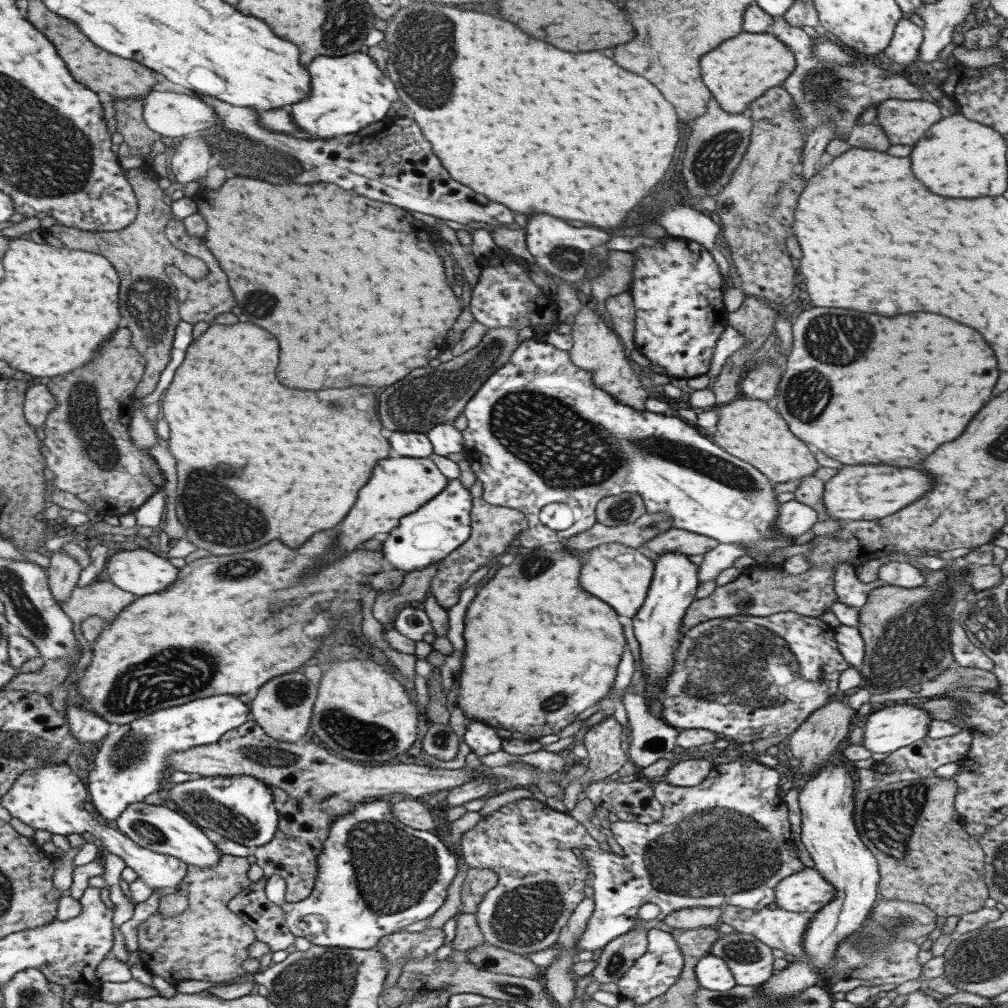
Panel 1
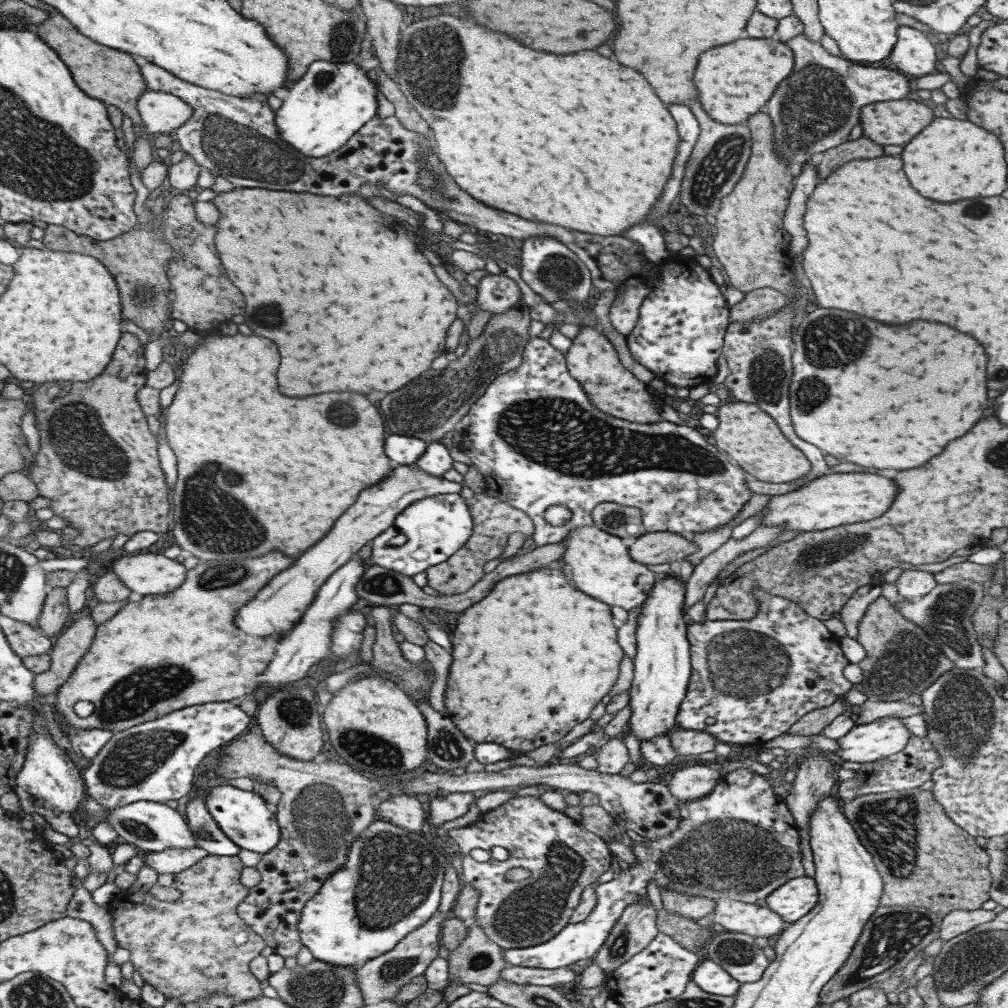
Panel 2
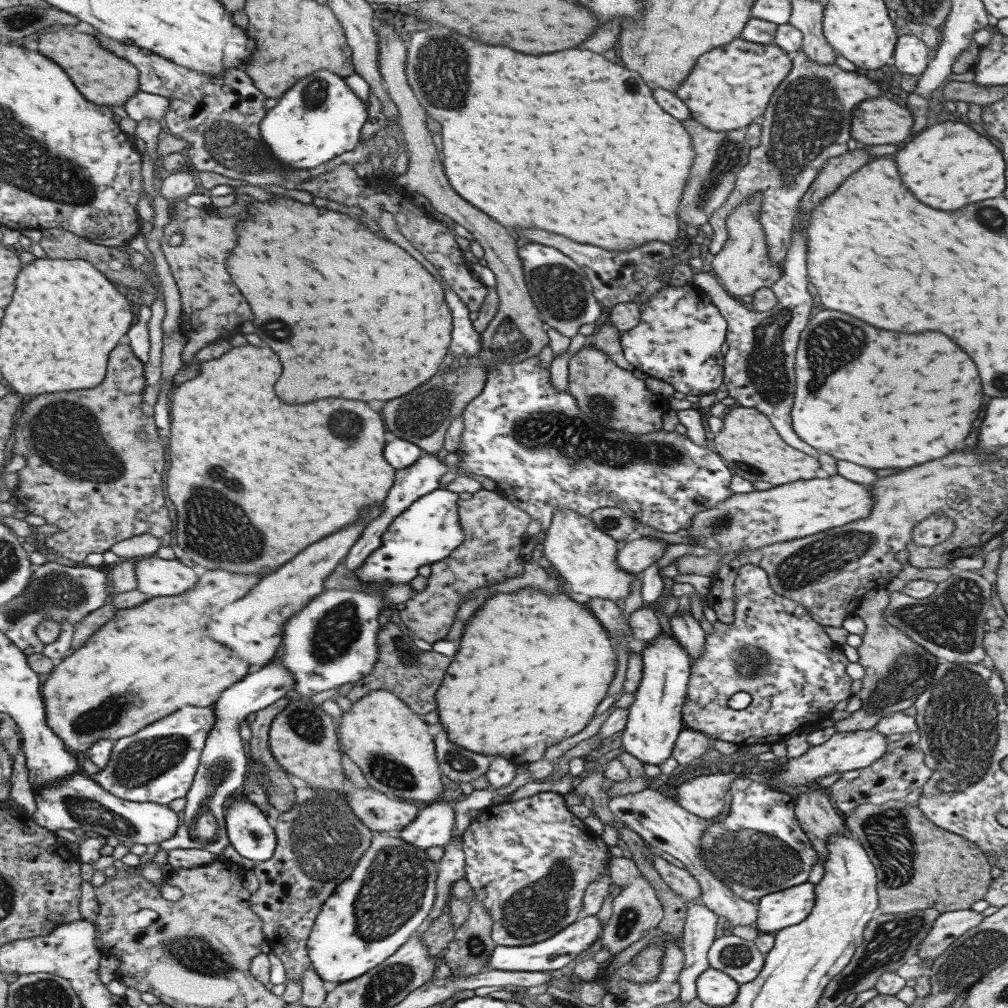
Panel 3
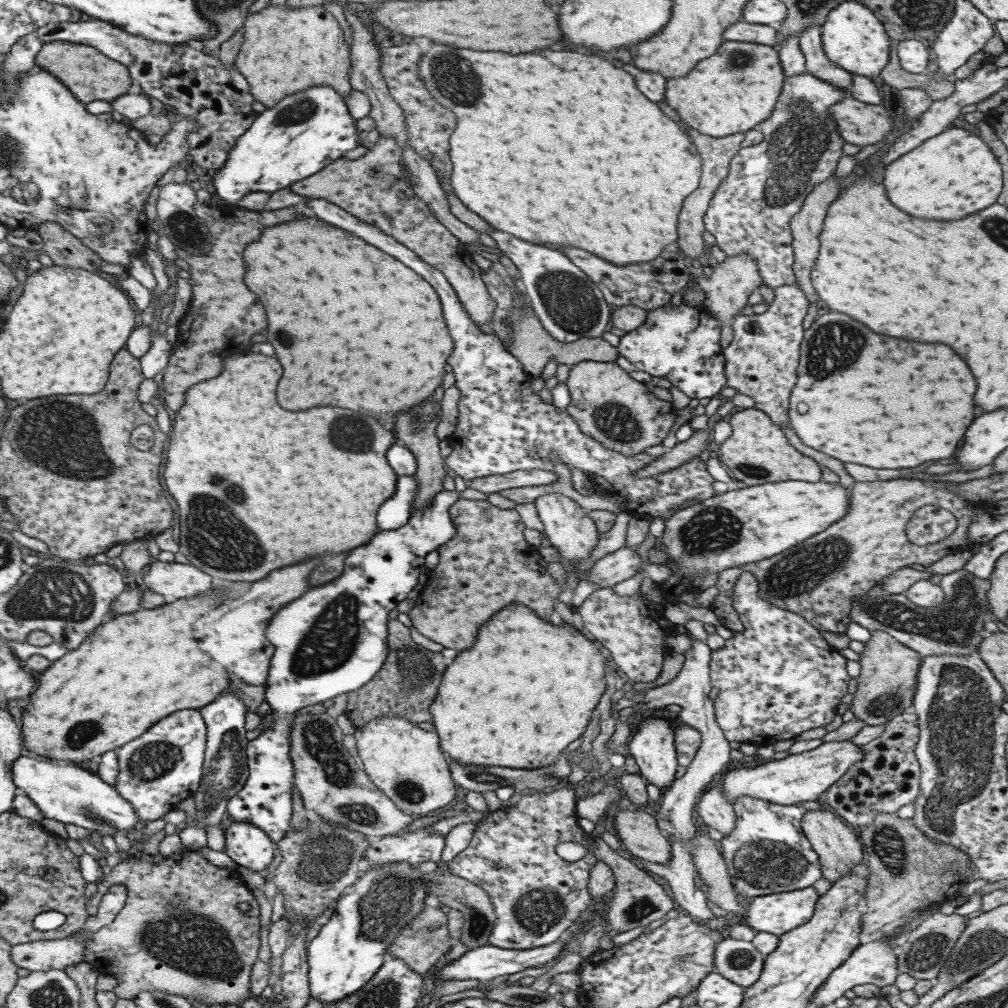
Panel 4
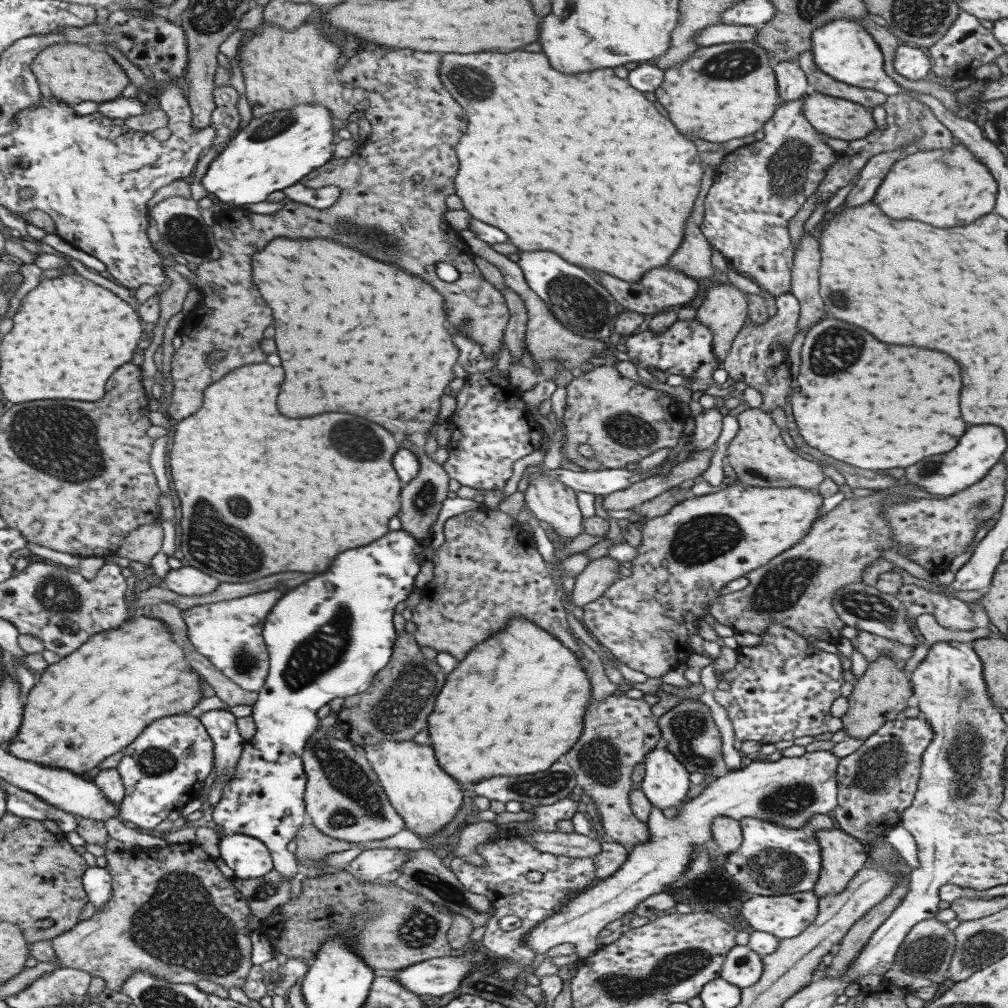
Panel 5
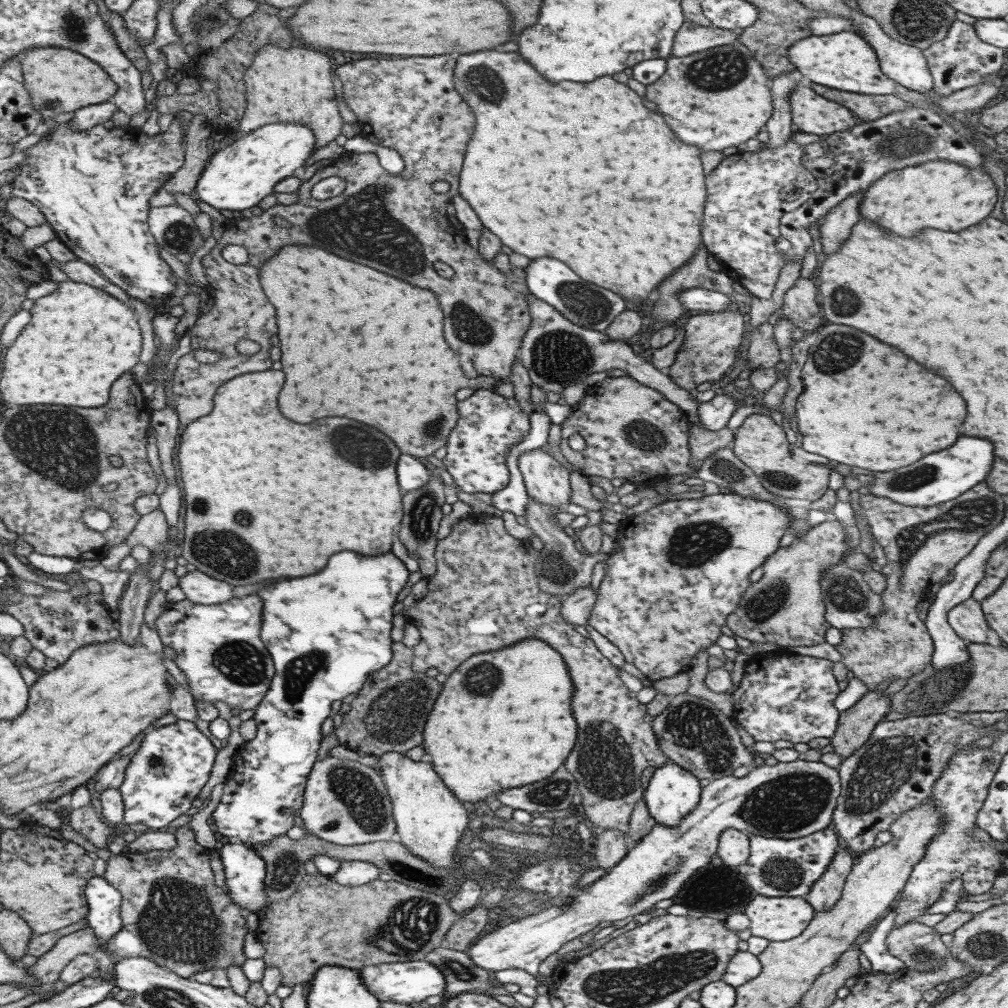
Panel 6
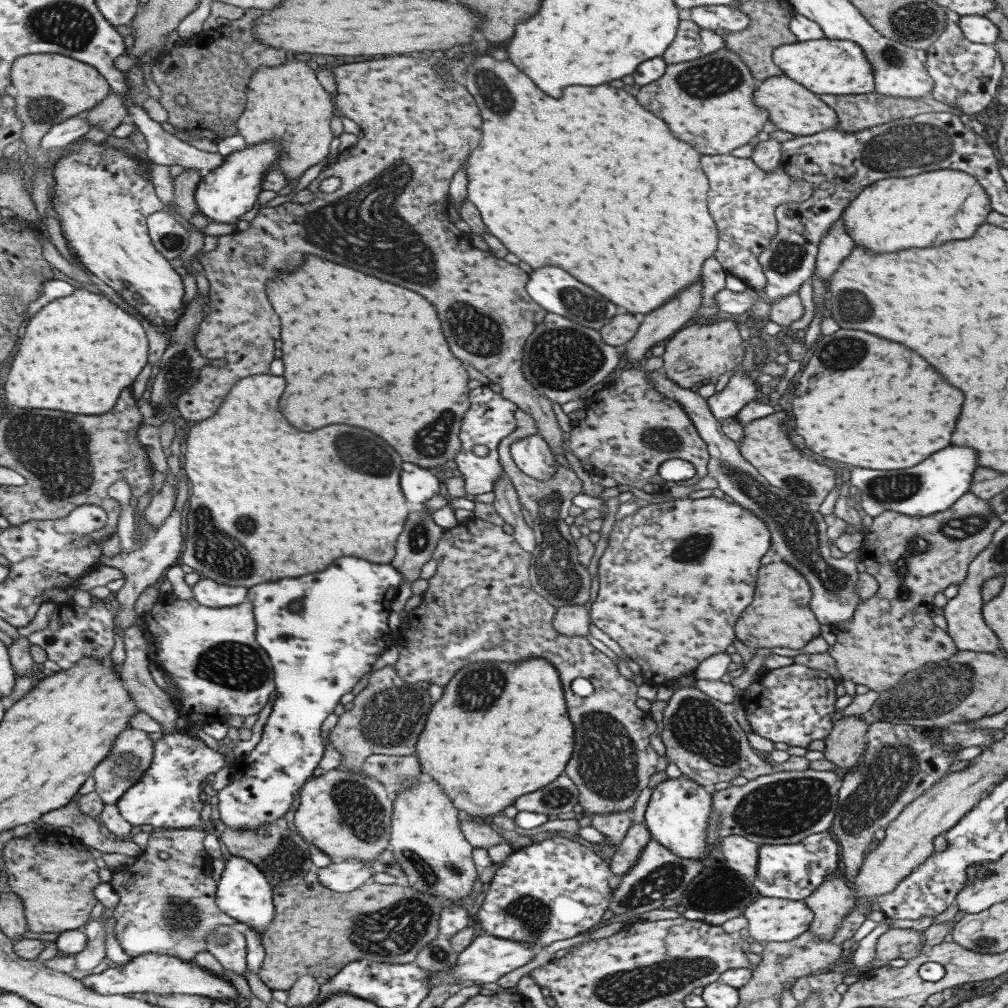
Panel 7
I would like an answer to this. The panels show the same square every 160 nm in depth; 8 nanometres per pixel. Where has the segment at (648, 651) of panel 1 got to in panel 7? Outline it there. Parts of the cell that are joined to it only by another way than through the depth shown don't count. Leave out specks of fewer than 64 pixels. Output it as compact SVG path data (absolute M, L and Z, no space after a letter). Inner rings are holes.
M684 775L669 778L652 789L651 797L645 809L645 828L649 832L649 840L655 840L669 852L682 859L695 859L706 862L707 827L711 814L711 798L708 788L701 787Z

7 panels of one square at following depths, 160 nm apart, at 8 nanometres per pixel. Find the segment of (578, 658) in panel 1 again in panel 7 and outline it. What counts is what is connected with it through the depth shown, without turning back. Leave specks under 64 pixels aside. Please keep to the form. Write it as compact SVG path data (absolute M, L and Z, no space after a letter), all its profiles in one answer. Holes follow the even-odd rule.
M525 659L517 663L497 663L493 661L474 662L457 670L454 675L444 686L443 694L437 702L432 703L430 711L426 716L426 721L422 731L416 740L416 749L414 755L417 757L420 772L422 775L427 775L433 780L440 790L451 800L454 808L457 808L460 814L469 816L479 816L479 818L487 820L493 814L501 813L505 807L511 806L521 794L531 794L533 790L537 791L541 787L547 786L549 782L553 782L565 768L569 756L571 756L571 748L573 748L573 726L567 718L565 712L565 700L563 700L562 686L559 680L556 668L545 659Z

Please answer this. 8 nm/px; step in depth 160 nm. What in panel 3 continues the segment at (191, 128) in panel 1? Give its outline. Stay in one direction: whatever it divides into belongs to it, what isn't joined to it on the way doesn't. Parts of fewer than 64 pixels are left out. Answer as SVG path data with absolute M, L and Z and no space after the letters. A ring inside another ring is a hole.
M137 91L124 102L124 110L127 116L135 122L144 118L162 121L169 106L169 99L165 97Z

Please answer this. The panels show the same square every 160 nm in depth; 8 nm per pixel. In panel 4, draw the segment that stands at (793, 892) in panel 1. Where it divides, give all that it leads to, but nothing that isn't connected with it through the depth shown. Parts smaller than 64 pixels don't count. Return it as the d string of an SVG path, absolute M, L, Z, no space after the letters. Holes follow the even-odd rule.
M814 886L756 896L741 921L756 932L779 936L800 927L813 916L817 897Z

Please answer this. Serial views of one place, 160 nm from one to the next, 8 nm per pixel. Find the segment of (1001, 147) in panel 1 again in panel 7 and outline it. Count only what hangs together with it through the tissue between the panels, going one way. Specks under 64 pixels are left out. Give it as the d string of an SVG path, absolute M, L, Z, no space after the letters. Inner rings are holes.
M937 169L913 176L876 180L857 193L840 217L845 232L855 244L861 244L871 252L897 252L905 248L931 248L947 240L971 238L977 226L985 223L991 209L987 193L973 176L953 169Z

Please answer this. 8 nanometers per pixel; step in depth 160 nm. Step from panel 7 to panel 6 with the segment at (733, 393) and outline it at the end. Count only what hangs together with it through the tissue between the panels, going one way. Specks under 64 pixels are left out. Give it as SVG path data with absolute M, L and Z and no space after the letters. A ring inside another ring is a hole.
M727 390L725 393L720 393L707 402L698 403L696 408L697 419L699 423L705 427L707 431L717 431L723 429L731 414L737 408L733 401L733 394Z

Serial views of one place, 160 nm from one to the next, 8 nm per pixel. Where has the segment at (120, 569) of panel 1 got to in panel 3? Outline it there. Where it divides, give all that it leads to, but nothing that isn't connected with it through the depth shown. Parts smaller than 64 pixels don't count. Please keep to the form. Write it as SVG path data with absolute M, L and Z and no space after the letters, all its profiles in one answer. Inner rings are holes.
M157 556L143 557L134 564L136 588L148 597L180 595L193 588L198 569L187 567L177 559L161 560Z

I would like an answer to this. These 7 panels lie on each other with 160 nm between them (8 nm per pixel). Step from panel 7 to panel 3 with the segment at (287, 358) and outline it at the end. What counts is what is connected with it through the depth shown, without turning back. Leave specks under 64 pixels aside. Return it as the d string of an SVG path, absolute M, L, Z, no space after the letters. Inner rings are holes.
M269 198L267 202L251 202L245 210L245 220L235 224L235 248L229 252L224 260L224 267L229 272L232 284L239 288L239 292L245 296L251 312L253 312L253 334L259 336L261 342L265 342L279 358L295 358L297 356L297 344L299 344L299 364L281 364L283 372L279 380L275 382L275 396L283 400L285 404L303 404L305 400L317 400L317 398L347 398L347 400L391 400L401 394L407 394L415 386L429 380L437 364L443 360L443 354L449 346L449 332L452 329L452 318L449 308L443 300L441 286L433 280L433 276L417 262L411 262L411 256L395 246L389 240L383 240L375 236L371 230L367 230L359 218L337 214L333 210L317 208L311 204L301 204L291 198Z

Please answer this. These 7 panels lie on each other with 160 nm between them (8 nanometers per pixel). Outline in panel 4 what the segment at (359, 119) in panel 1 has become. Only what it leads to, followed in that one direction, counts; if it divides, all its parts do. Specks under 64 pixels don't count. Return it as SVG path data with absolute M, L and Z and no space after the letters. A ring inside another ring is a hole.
M325 85L310 86L284 96L271 108L256 115L256 120L237 138L223 168L209 174L215 194L234 205L248 192L272 193L319 172L347 150L357 148L355 119L351 118L341 95Z

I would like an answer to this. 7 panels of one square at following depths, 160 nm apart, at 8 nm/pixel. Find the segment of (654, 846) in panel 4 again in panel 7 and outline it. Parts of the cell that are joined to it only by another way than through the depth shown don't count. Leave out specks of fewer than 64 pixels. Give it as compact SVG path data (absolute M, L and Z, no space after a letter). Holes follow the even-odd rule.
M473 518L442 533L432 559L436 563L435 572L426 580L428 585L421 594L419 605L407 612L405 618L409 627L396 634L398 659L393 666L397 674L406 683L425 681L443 688L454 672L474 662L517 663L533 657L547 660L558 672L567 714L575 728L573 754L565 766L565 775L577 787L578 804L589 815L632 809L640 791L647 787L649 777L667 767L666 757L657 754L649 745L655 721L649 712L635 706L636 686L617 671L616 664L596 650L584 636L563 636L552 627L556 608L530 587L530 552L524 551L514 542L513 535L506 535L501 527ZM574 678L589 680L594 688L591 694L585 697L575 695L569 689Z

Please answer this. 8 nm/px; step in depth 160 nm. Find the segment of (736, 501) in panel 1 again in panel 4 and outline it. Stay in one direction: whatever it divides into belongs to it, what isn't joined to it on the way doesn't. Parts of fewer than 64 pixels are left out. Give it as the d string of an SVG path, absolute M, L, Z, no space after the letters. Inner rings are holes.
M313 198L307 200L307 206L313 210L317 218L335 224L347 232L353 232L367 244L397 258L407 268L415 270L437 292L447 330L453 338L453 350L449 354L447 364L453 368L454 385L460 392L459 400L455 403L458 410L455 430L446 440L451 452L443 459L443 463L456 475L461 476L464 482L517 470L537 469L552 472L552 456L556 456L556 460L567 468L568 472L569 468L577 468L588 479L589 476L599 476L609 482L611 489L608 492L626 498L621 510L633 519L652 521L654 518L662 518L665 521L674 511L685 508L684 502L695 504L715 494L714 480L705 469L705 461L698 456L652 477L634 477L640 468L653 462L656 457L643 451L625 456L606 449L601 443L579 432L577 424L566 410L558 411L552 404L541 401L539 395L530 390L531 377L523 370L522 365L505 351L503 344L494 334L479 331L469 320L452 287L439 269L421 262L413 252L397 244L394 238L385 236L381 230L373 226L365 226L365 222L357 218L351 218L332 202Z

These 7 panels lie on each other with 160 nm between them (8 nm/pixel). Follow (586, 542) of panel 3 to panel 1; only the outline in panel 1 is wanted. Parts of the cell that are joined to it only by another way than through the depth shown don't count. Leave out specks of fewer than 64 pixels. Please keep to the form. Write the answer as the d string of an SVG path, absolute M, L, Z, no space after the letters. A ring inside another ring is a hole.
M617 542L600 544L587 549L586 562L582 558L578 583L585 592L608 604L618 615L632 616L639 610L645 600L654 571L654 562L645 557L643 552L629 548Z

